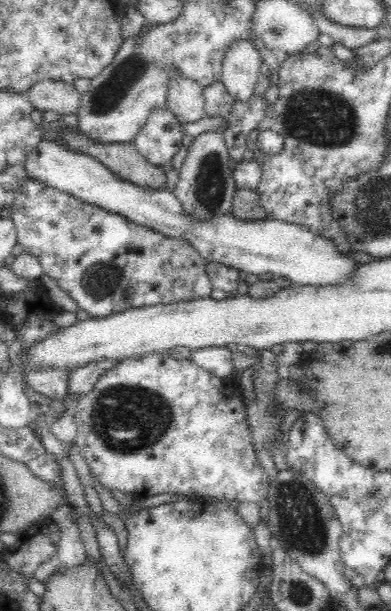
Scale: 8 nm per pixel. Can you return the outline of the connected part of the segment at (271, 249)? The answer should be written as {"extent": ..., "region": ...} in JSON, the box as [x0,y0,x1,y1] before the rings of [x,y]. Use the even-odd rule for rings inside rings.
{"extent":[24,137,360,286],"region":[[[57,137],[43,138],[25,156],[24,164],[29,179],[125,216],[168,237],[182,237],[206,262],[222,263],[238,269],[243,275],[270,272],[274,277],[284,277],[298,286],[335,285],[349,279],[360,264],[349,253],[336,250],[333,242],[314,234],[304,225],[270,219],[240,220],[232,213],[214,216],[208,221],[192,218],[184,212],[172,190],[150,190],[124,181],[90,155],[78,153],[66,143],[58,143]]]}

